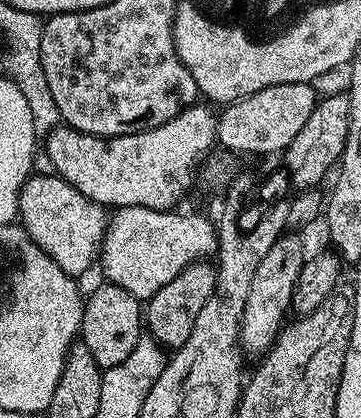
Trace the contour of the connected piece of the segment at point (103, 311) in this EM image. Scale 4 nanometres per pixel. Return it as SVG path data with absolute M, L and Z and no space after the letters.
M104 281L90 295L86 295L83 304L83 329L81 340L89 352L93 352L93 360L104 368L121 364L133 348L137 348L140 338L145 334L145 314L141 309L140 299L133 297L125 288L117 288L109 281Z

